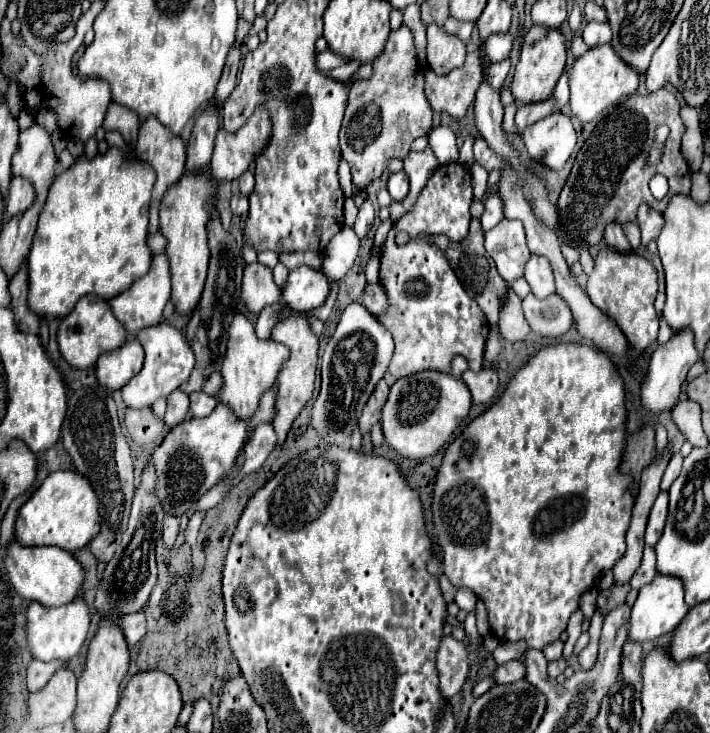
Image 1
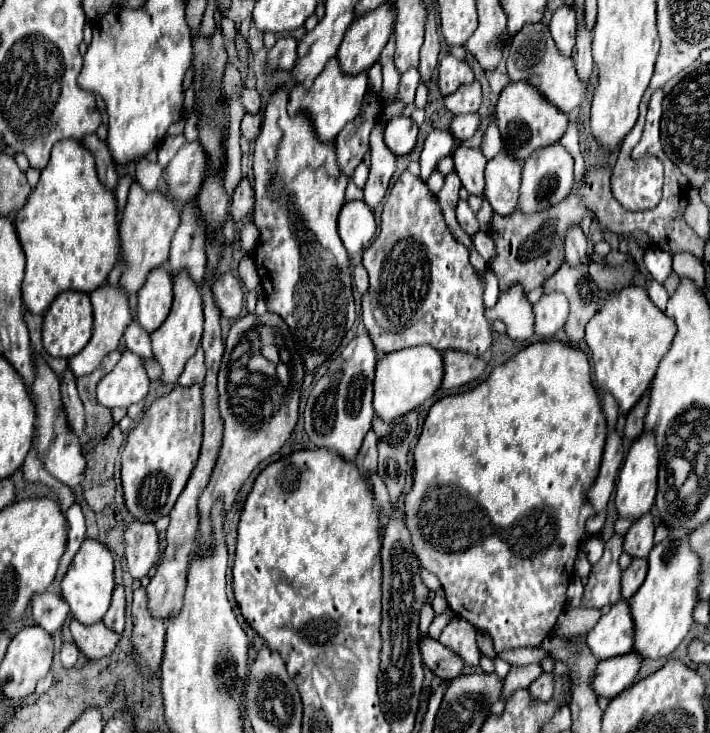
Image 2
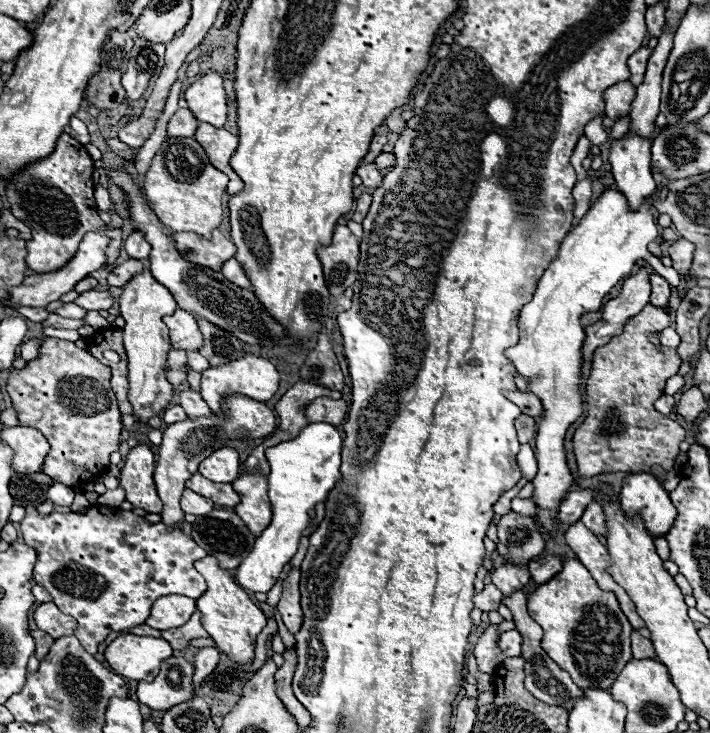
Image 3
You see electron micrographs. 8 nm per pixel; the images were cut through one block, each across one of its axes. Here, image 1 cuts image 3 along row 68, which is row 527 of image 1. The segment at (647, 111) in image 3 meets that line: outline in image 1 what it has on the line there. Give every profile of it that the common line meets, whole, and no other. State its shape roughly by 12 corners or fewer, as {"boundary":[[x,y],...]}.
{"boundary":[[660,492],[648,518],[648,546],[656,546],[668,514],[668,494]]}

